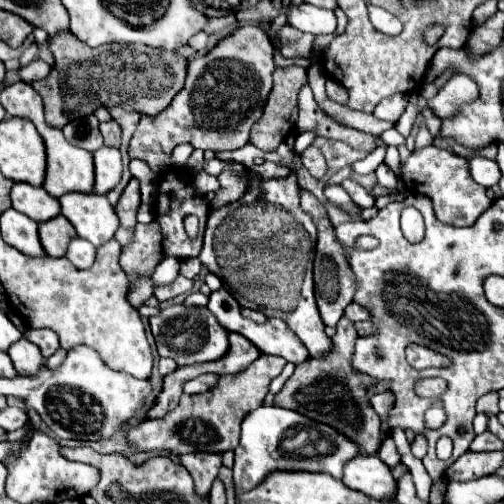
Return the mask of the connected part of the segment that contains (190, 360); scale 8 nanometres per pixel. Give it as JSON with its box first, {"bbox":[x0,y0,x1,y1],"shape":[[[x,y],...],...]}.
{"bbox":[149,304,229,366],"shape":[[[173,304],[163,308],[157,316],[151,316],[149,324],[159,356],[173,358],[179,366],[215,362],[223,358],[229,350],[229,332],[217,322],[217,318],[209,312],[207,306]]]}

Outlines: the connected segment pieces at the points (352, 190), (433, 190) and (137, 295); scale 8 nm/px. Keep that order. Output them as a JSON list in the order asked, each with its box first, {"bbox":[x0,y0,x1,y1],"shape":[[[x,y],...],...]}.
[{"bbox":[341,180,375,208],"shape":[[[343,180],[341,186],[347,190],[347,194],[351,194],[351,198],[355,200],[355,204],[359,208],[371,208],[371,206],[375,206],[375,198],[367,190],[363,190],[363,186],[357,184],[355,180]]]},{"bbox":[399,144,491,226],"shape":[[[431,144],[427,148],[415,148],[409,158],[399,164],[399,170],[401,178],[405,180],[405,188],[429,196],[435,208],[435,216],[449,226],[471,226],[485,212],[485,208],[489,208],[491,200],[487,198],[485,188],[481,188],[469,176],[463,156],[457,156]]]},{"bbox":[129,276,153,308],"shape":[[[139,276],[131,288],[129,288],[129,302],[133,304],[133,308],[139,308],[141,304],[145,304],[145,300],[149,300],[153,296],[153,282],[151,276]]]}]

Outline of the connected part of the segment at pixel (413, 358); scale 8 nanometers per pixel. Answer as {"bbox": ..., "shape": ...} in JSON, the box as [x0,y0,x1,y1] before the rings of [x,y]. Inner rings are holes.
{"bbox":[407,346,450,369],"shape":[[[409,346],[407,348],[407,360],[413,368],[422,369],[429,367],[447,367],[450,360],[438,352],[429,352],[429,348],[421,346]]]}

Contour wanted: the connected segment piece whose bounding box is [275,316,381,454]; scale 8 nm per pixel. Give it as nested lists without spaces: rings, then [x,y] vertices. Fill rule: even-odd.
[[[343,316],[337,324],[337,334],[331,338],[331,350],[317,358],[309,358],[303,364],[297,364],[289,384],[285,384],[285,388],[275,396],[275,404],[335,428],[351,442],[355,442],[363,454],[377,454],[381,444],[381,420],[367,398],[367,388],[373,386],[373,380],[349,368],[355,340],[357,330],[353,322]]]

